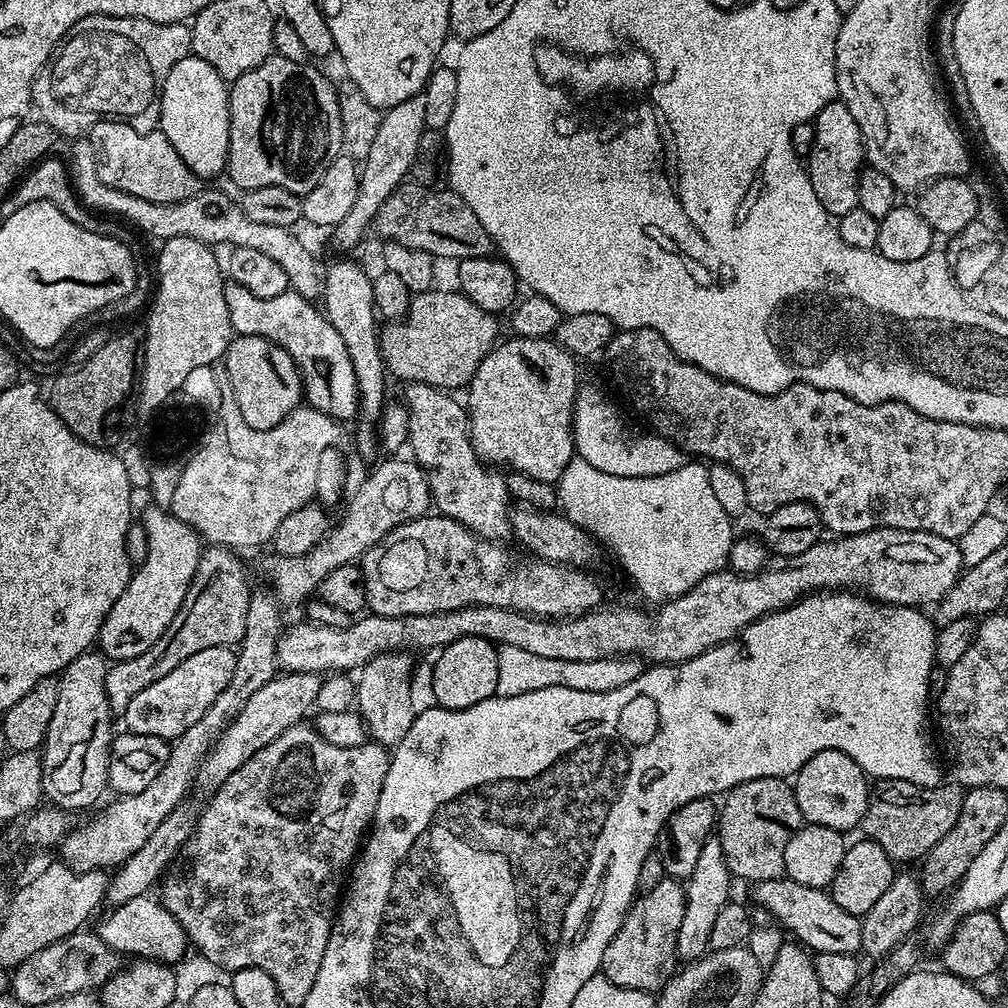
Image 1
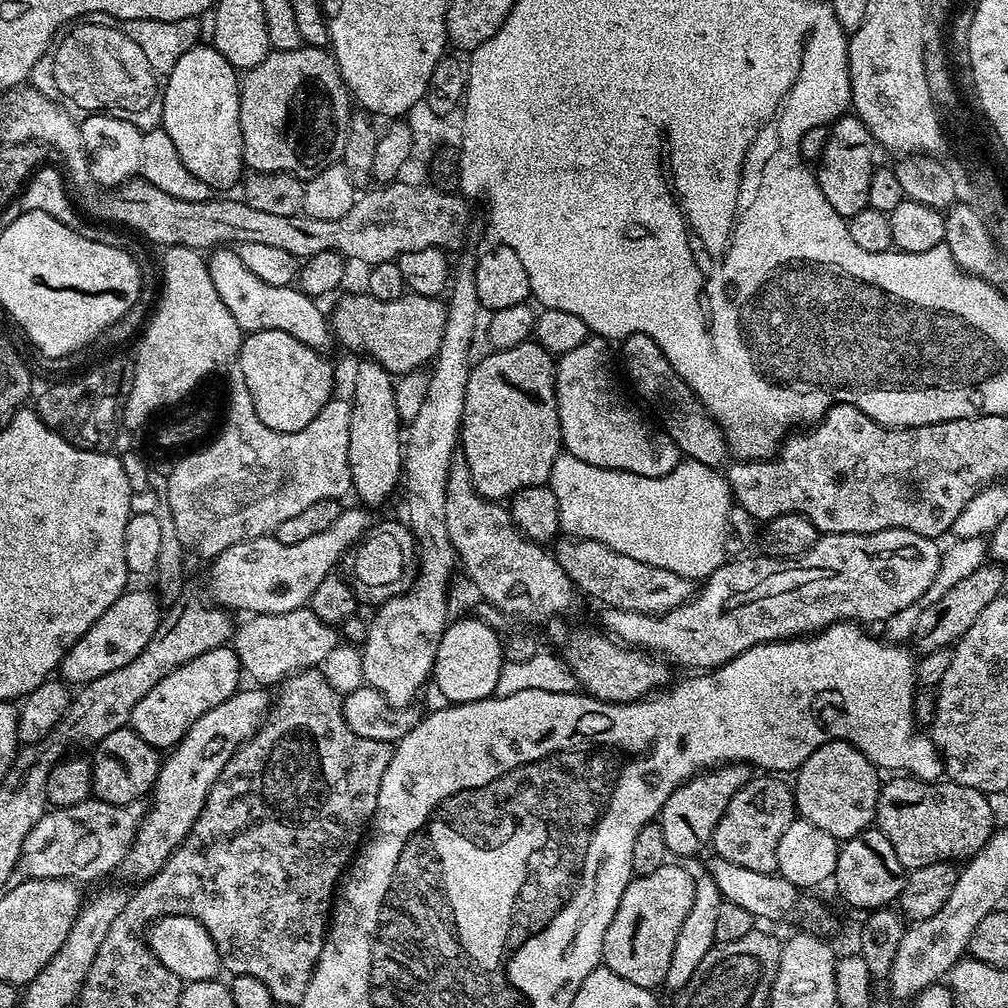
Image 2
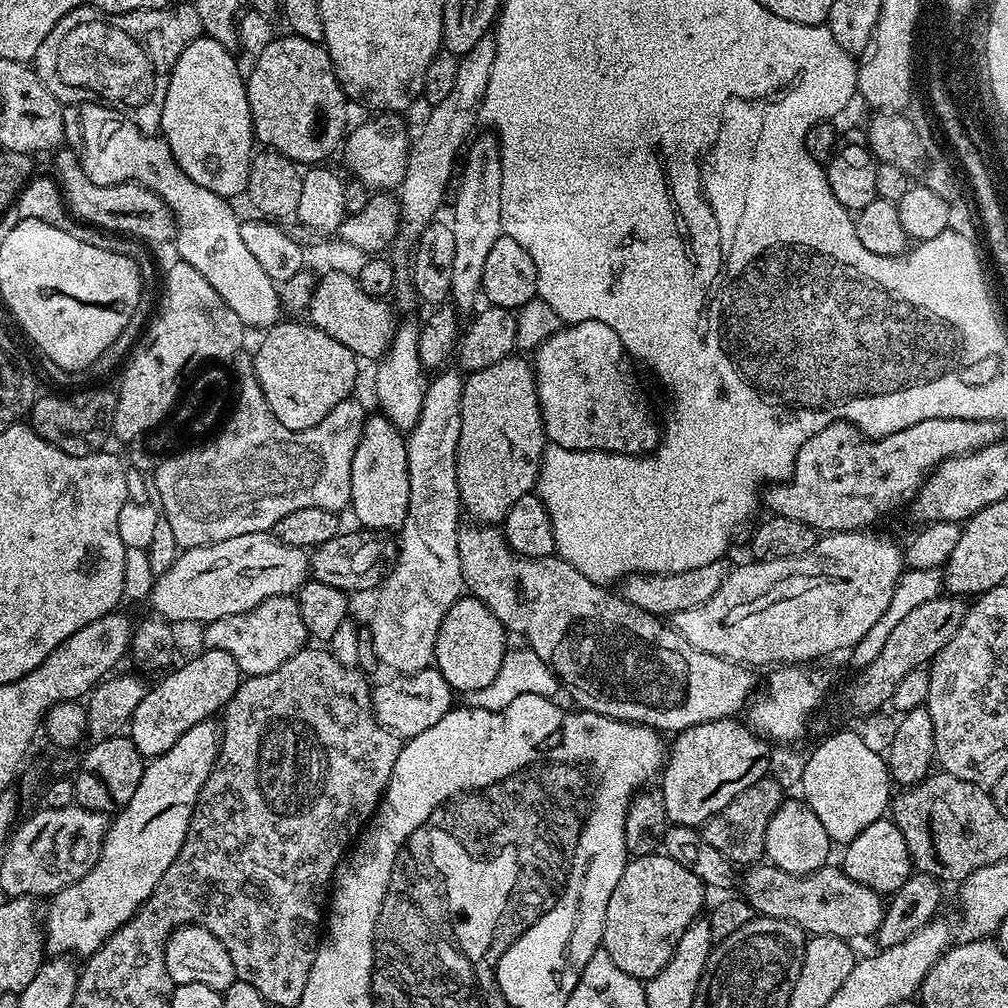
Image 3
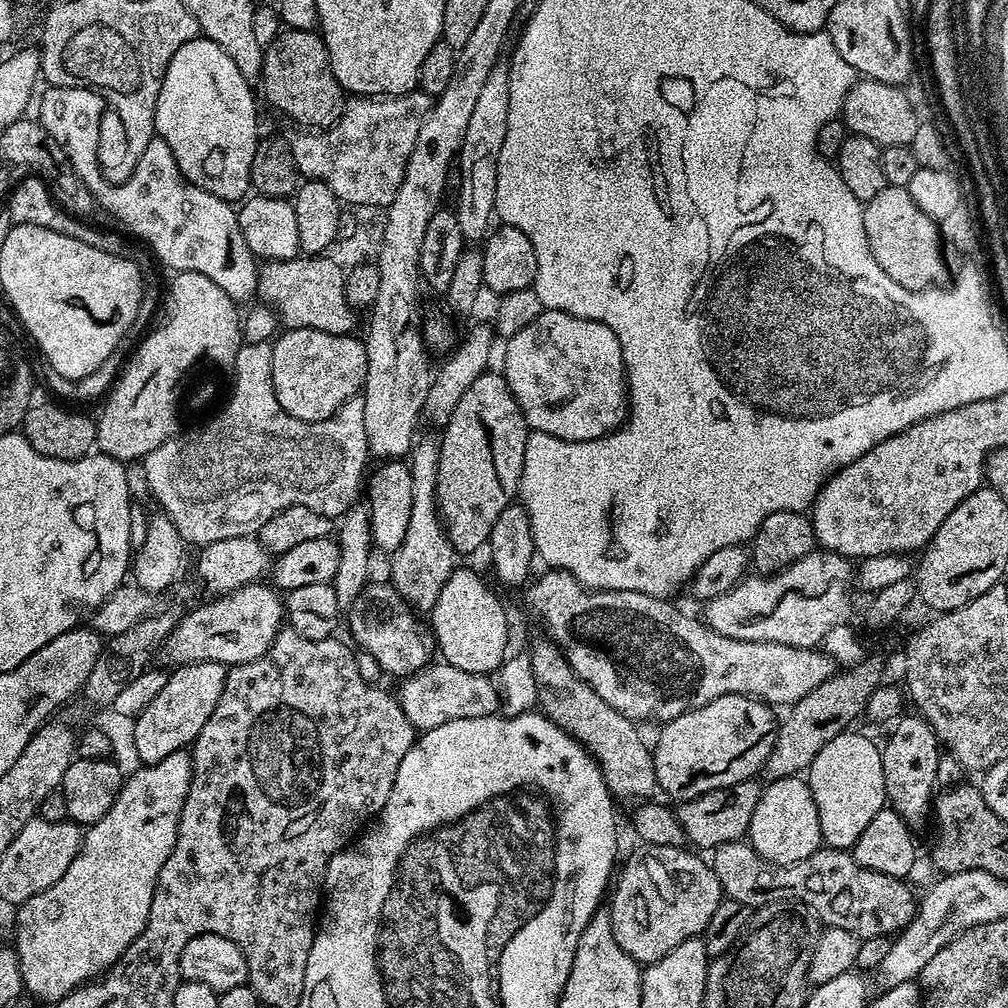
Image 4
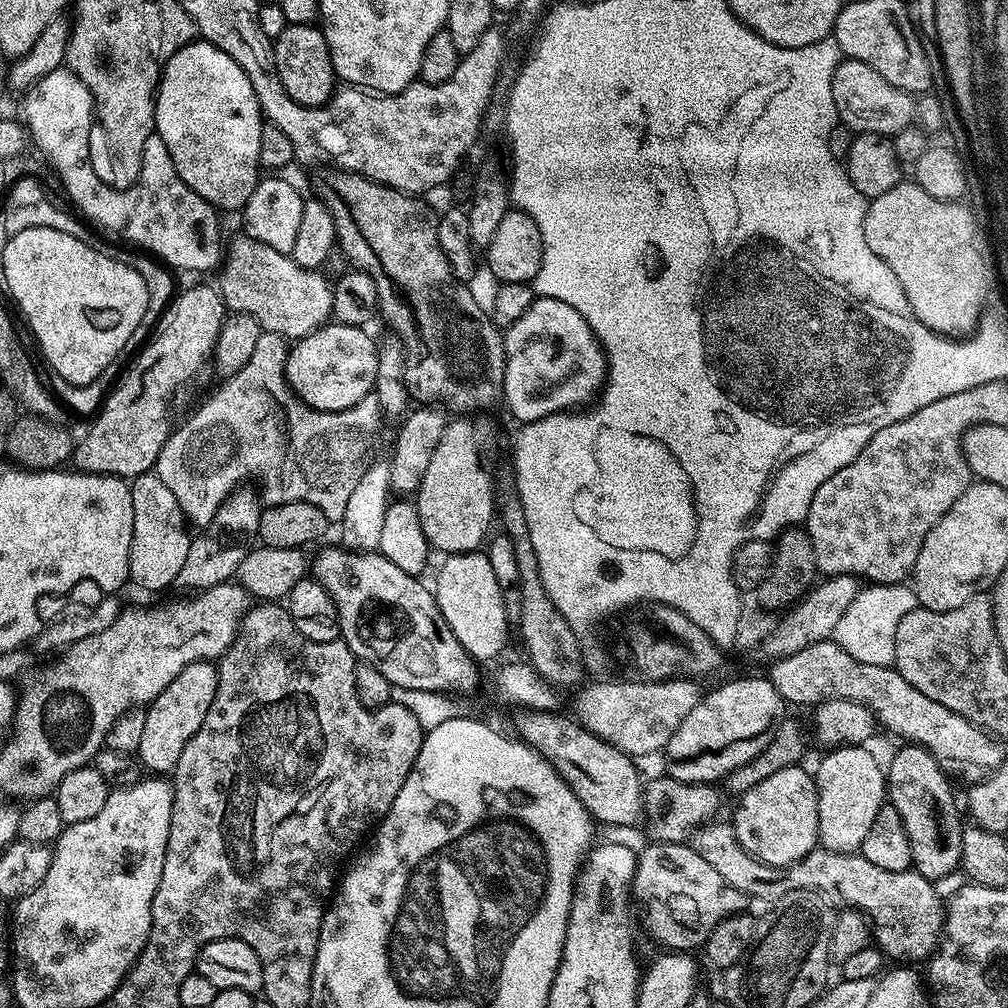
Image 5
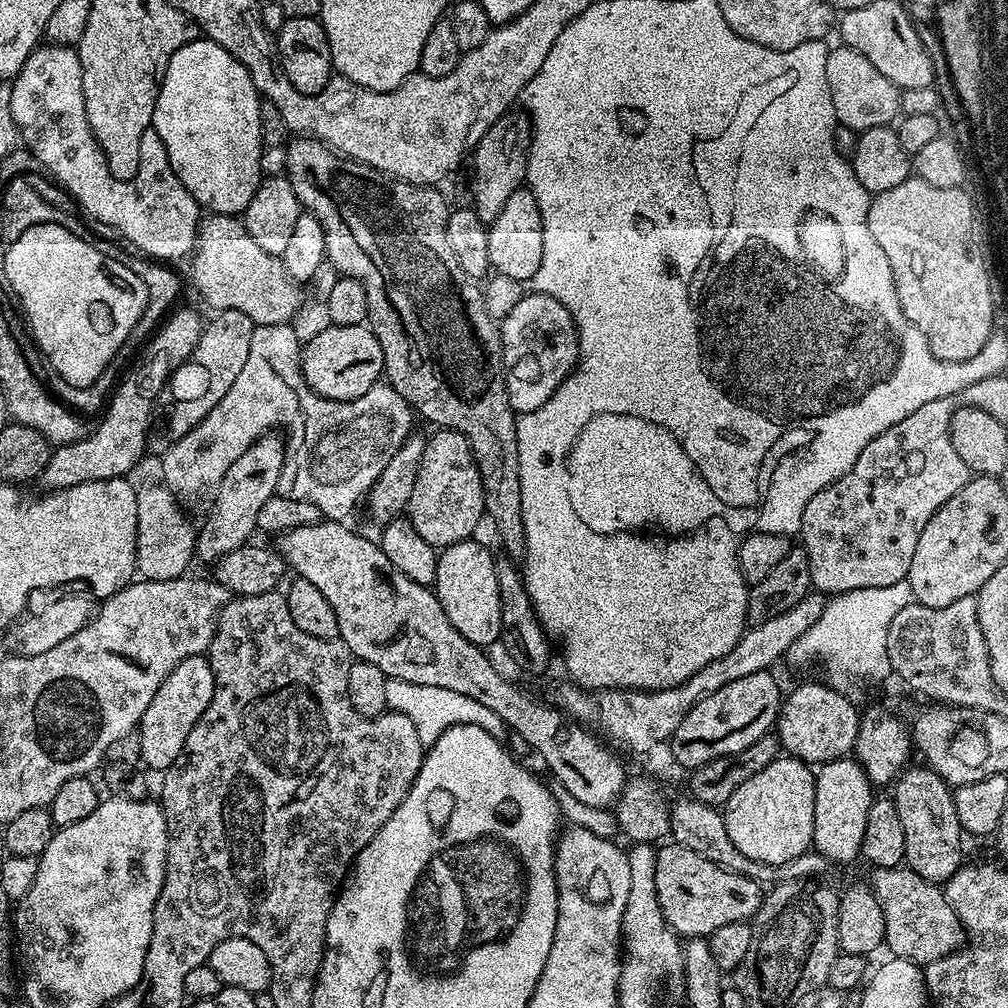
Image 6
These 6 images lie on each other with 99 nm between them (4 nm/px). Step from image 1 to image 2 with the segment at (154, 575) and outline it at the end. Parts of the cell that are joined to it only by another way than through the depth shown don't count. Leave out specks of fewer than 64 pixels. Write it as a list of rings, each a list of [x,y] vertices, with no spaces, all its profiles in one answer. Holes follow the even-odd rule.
[[[132,591],[123,592],[114,602],[114,606],[110,606],[110,610],[106,610],[106,614],[102,614],[102,618],[98,618],[98,622],[94,622],[94,626],[90,626],[90,630],[86,630],[86,634],[82,634],[82,638],[78,638],[78,642],[74,642],[74,646],[64,655],[58,672],[69,685],[83,686],[94,678],[102,678],[102,674],[110,674],[110,670],[118,670],[121,666],[126,666],[126,662],[138,658],[138,654],[146,650],[146,642],[150,642],[154,630],[158,630],[162,621],[162,612],[157,597],[151,591],[150,593]]]

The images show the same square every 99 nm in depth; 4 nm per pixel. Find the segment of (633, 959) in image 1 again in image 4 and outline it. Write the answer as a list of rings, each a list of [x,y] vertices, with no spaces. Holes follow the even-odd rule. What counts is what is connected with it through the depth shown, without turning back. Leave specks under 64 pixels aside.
[[[645,844],[623,861],[624,869],[622,864],[615,877],[610,892],[612,905],[607,909],[614,938],[641,966],[658,962],[682,942],[697,939],[720,905],[720,883],[711,863],[699,860],[695,851],[684,851],[683,847]]]

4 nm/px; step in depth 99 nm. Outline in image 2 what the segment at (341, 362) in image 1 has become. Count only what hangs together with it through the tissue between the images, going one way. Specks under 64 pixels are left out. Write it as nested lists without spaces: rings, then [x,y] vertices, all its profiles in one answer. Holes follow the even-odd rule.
[[[240,268],[238,274],[240,280],[232,284],[232,296],[226,299],[226,310],[234,314],[234,322],[238,322],[241,333],[282,330],[298,338],[298,342],[317,350],[328,350],[334,344],[329,317],[315,299],[299,290],[270,286],[245,268]]]

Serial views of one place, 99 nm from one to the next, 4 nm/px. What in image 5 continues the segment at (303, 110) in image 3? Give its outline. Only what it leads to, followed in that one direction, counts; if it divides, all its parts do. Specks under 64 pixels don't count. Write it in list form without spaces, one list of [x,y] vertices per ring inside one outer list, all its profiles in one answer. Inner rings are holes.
[[[289,24],[273,43],[272,62],[278,70],[278,78],[286,94],[290,94],[294,102],[307,108],[318,108],[321,104],[327,104],[337,87],[338,77],[332,69],[328,43],[319,27],[311,24]]]

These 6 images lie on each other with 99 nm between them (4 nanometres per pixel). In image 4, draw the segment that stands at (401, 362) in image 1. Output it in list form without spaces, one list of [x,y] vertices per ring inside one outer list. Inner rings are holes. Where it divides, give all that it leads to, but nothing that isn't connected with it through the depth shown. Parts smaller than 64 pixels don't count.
[[[307,254],[301,255],[295,260],[269,260],[261,263],[258,268],[258,296],[265,305],[268,305],[279,316],[279,323],[283,325],[285,329],[290,328],[317,328],[322,330],[326,334],[338,334],[339,336],[349,335],[353,331],[352,327],[356,324],[356,316],[358,316],[357,309],[353,308],[352,304],[348,301],[348,295],[346,294],[346,286],[344,285],[344,278],[346,275],[345,269],[341,267],[335,259],[331,260],[331,255],[321,254],[318,256],[309,256]]]

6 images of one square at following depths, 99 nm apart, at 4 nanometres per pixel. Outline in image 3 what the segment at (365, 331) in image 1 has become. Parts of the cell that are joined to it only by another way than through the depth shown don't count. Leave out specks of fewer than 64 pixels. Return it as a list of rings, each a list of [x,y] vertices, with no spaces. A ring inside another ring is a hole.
[[[369,415],[362,426],[358,450],[354,450],[354,462],[350,466],[350,512],[356,515],[361,529],[373,534],[399,533],[406,522],[406,510],[410,506],[410,478],[408,477],[408,446],[401,429],[395,428],[385,416]]]

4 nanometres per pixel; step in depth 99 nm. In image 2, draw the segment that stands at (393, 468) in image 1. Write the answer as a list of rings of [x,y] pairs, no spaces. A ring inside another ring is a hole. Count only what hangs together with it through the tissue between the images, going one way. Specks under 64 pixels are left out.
[[[364,506],[345,507],[322,530],[322,534],[314,534],[303,542],[278,542],[275,535],[259,536],[238,542],[211,561],[212,564],[212,596],[211,599],[225,610],[233,613],[286,614],[290,610],[305,607],[314,594],[314,589],[322,578],[333,575],[332,568],[343,561],[344,555],[363,541],[369,527],[369,509]]]

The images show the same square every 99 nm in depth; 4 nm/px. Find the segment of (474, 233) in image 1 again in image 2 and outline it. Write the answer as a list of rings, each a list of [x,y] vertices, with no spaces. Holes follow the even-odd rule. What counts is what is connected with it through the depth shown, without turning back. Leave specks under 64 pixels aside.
[[[135,178],[124,181],[115,190],[101,192],[104,193],[92,204],[101,221],[133,233],[141,232],[146,239],[159,246],[177,244],[193,248],[198,253],[215,244],[234,243],[239,246],[246,242],[259,242],[286,250],[286,254],[297,258],[334,251],[349,261],[371,266],[396,261],[410,250],[460,248],[468,232],[469,201],[463,195],[428,182],[409,182],[404,178],[369,187],[356,199],[354,206],[342,214],[342,218],[333,220],[310,218],[303,214],[266,214],[262,210],[254,210],[254,206],[245,204],[240,198],[213,198],[207,202],[179,200],[166,194],[166,190],[158,190],[158,186]]]

